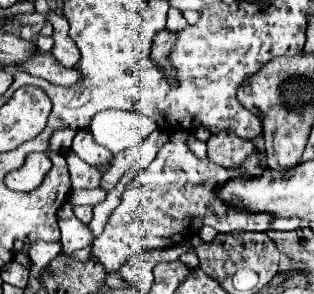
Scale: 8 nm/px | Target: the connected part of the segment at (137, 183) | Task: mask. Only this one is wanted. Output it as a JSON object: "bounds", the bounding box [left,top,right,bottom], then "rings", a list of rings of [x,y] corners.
{"bounds":[91,132,269,272],"rings":[[[173,132],[169,140],[161,146],[157,158],[145,168],[123,192],[121,204],[109,216],[109,222],[103,234],[93,242],[91,254],[103,262],[107,272],[119,270],[121,264],[135,256],[141,250],[151,248],[167,248],[177,244],[179,240],[189,240],[199,232],[205,224],[213,226],[217,232],[239,232],[239,230],[255,230],[267,232],[269,230],[269,216],[267,214],[249,214],[241,212],[217,196],[213,196],[213,188],[237,176],[259,176],[263,168],[259,160],[251,156],[239,168],[223,168],[207,158],[197,158],[189,146],[189,132]]]}

